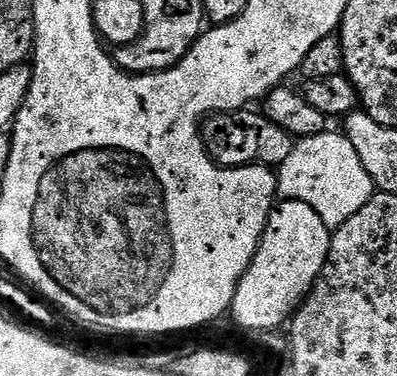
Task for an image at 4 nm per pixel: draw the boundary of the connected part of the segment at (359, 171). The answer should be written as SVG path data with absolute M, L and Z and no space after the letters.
M329 129L321 135L293 142L290 157L286 157L286 161L281 163L276 171L276 190L281 200L310 205L310 209L314 209L314 213L322 217L329 229L335 229L350 221L350 217L354 217L354 213L358 213L358 209L362 209L362 205L372 199L374 184L370 173L366 173L366 165L362 165L361 159L358 158L354 145L350 145L348 138L339 130Z

